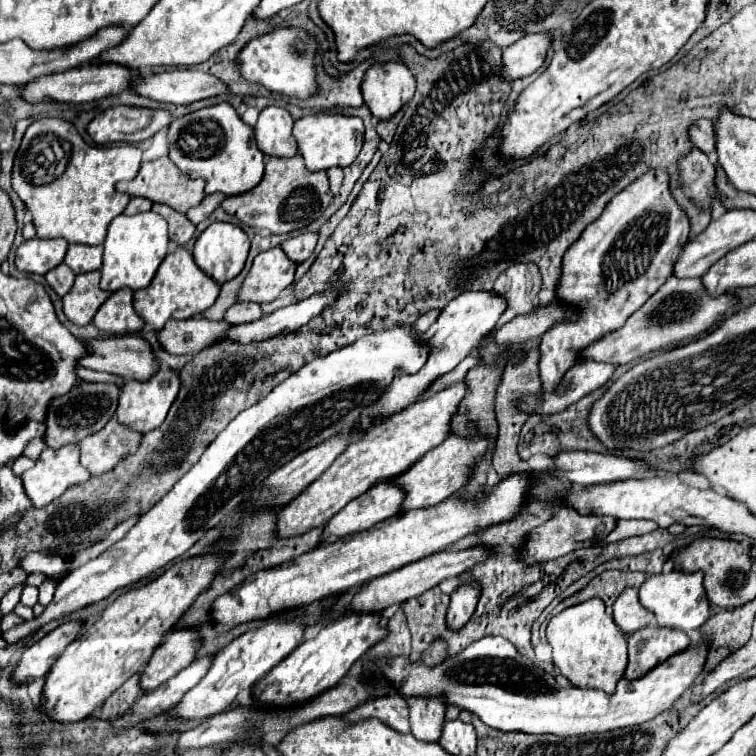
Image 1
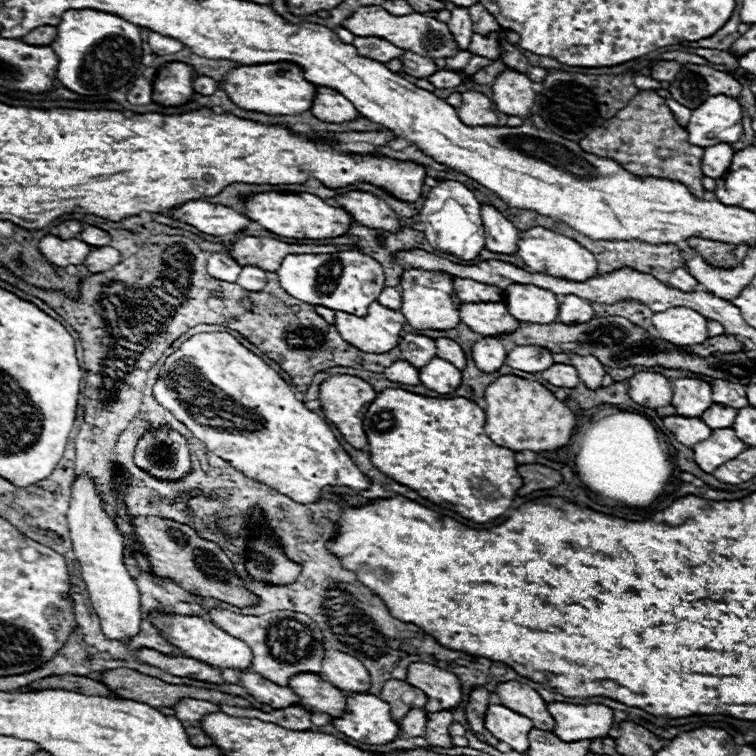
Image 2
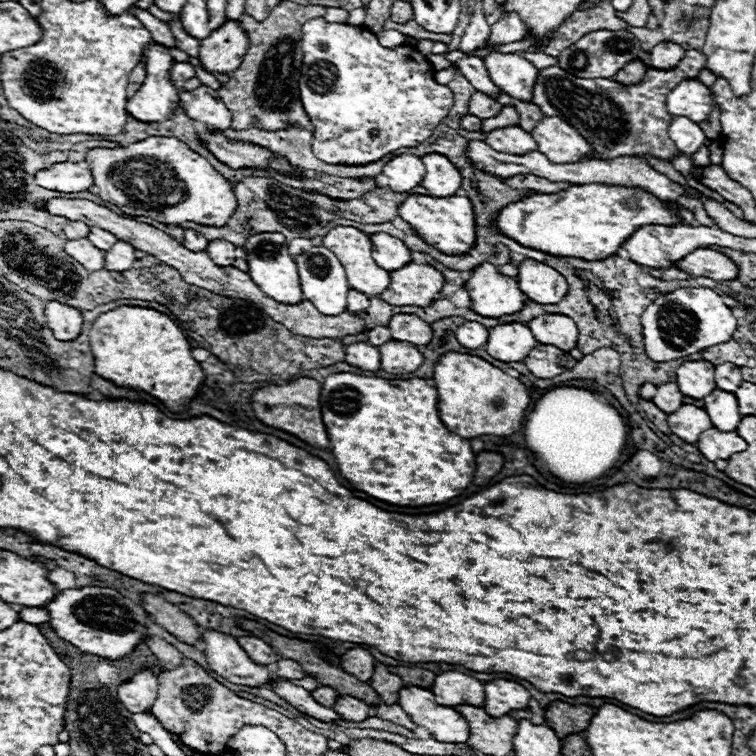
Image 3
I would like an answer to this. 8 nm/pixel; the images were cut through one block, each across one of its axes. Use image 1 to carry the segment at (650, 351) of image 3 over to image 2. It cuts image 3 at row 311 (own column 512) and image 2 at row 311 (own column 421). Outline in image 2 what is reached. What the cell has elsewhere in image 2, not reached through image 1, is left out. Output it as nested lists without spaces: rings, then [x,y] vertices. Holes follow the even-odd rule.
[[[670,308],[666,312],[656,312],[652,316],[652,324],[664,340],[678,346],[692,346],[708,340],[706,318],[692,308]]]

